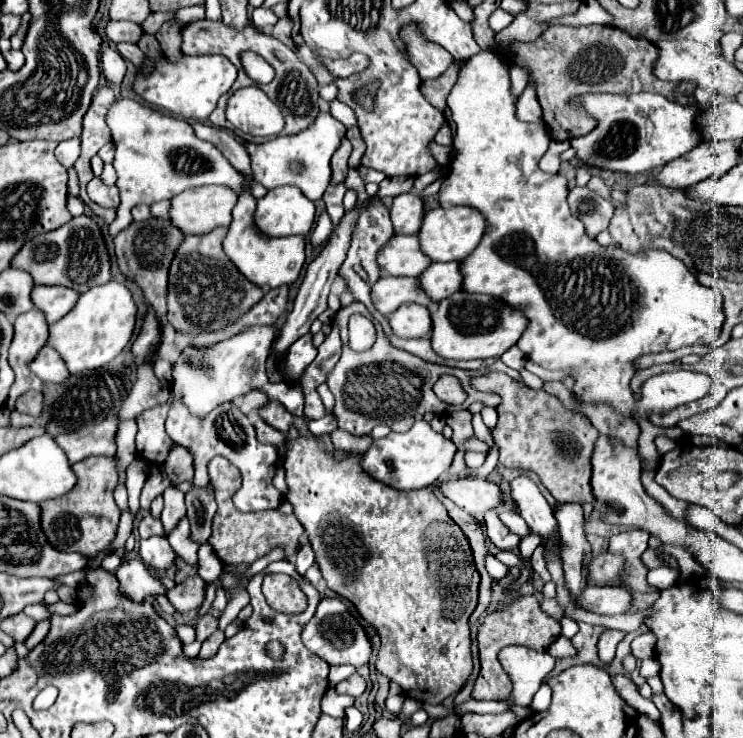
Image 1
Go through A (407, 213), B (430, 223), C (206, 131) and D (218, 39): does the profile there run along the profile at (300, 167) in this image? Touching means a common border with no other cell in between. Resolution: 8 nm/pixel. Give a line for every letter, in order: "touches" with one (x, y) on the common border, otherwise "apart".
A: apart
B: apart
C: touches (249, 159)
D: touches (304, 129)

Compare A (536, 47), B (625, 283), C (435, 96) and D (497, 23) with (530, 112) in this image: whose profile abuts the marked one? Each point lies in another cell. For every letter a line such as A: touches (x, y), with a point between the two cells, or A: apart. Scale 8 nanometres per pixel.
A: touches (538, 99)
B: touches (523, 120)
C: apart
D: apart

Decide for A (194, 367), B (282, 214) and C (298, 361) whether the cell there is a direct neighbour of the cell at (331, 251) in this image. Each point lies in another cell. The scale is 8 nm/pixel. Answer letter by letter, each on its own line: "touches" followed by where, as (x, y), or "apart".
A: touches (272, 343)
B: apart
C: touches (296, 340)

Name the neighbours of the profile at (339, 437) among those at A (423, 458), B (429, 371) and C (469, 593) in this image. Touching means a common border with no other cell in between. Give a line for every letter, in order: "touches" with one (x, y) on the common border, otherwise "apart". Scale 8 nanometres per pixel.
A: touches (368, 447)
B: touches (351, 432)
C: touches (336, 451)

